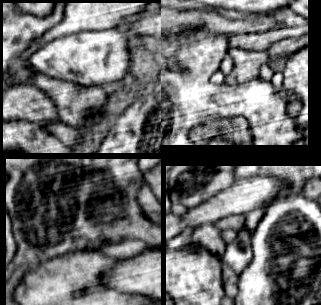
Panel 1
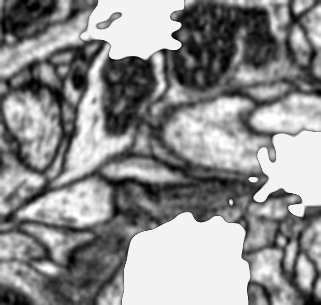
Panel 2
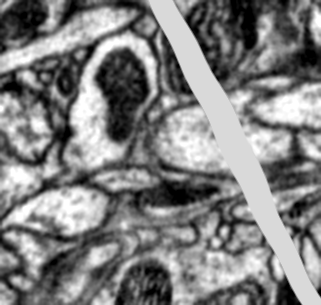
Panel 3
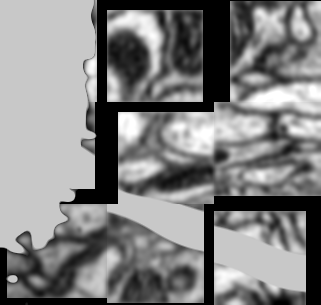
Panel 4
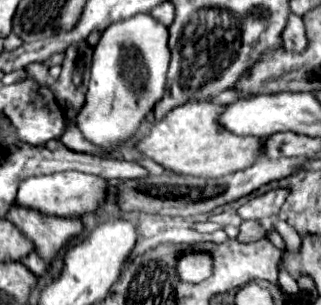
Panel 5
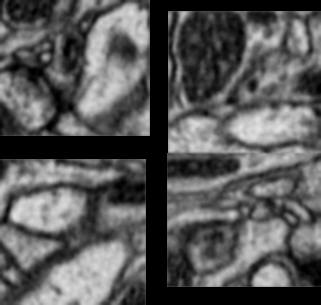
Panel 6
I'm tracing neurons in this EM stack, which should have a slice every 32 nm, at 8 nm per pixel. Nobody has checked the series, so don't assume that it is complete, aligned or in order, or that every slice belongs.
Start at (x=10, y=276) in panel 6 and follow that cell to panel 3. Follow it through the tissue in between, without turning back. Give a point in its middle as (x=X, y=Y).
(x=18, y=282)

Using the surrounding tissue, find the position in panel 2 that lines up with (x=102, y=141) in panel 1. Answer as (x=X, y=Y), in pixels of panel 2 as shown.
(x=99, y=286)

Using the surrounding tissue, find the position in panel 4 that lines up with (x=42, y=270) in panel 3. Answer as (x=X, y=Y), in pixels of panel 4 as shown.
(x=64, y=272)

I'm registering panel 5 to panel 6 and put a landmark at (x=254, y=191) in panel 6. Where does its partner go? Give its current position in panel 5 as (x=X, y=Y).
(x=241, y=213)

